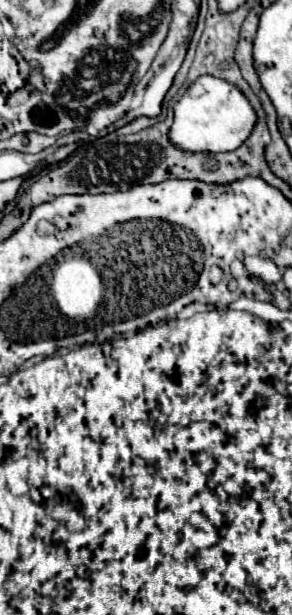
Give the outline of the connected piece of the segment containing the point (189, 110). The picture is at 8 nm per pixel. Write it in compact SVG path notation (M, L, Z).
M201 76L197 78L181 96L181 100L173 106L173 124L167 134L169 142L189 154L195 152L231 152L239 148L251 134L257 116L249 100L243 96L243 92L237 86L231 86L229 82L223 82L215 76Z

